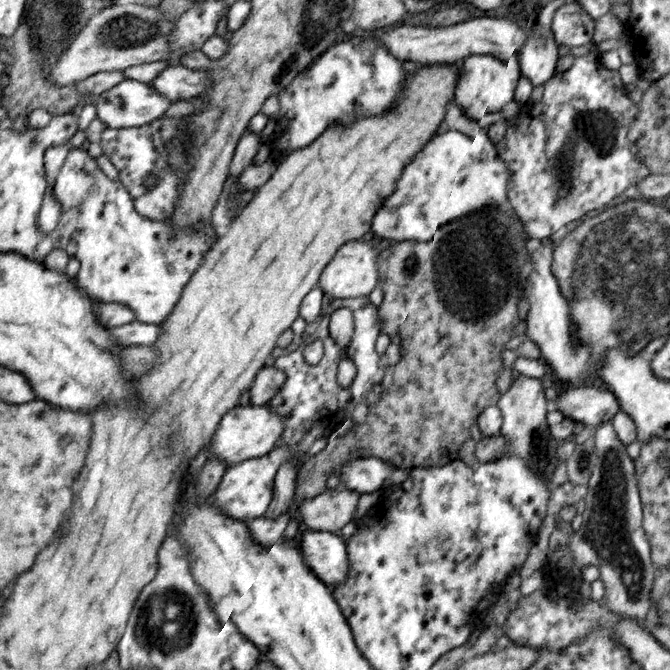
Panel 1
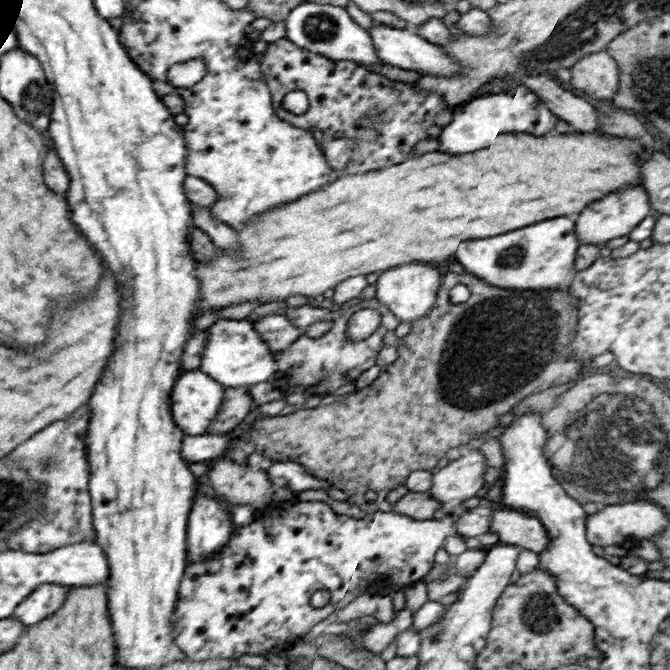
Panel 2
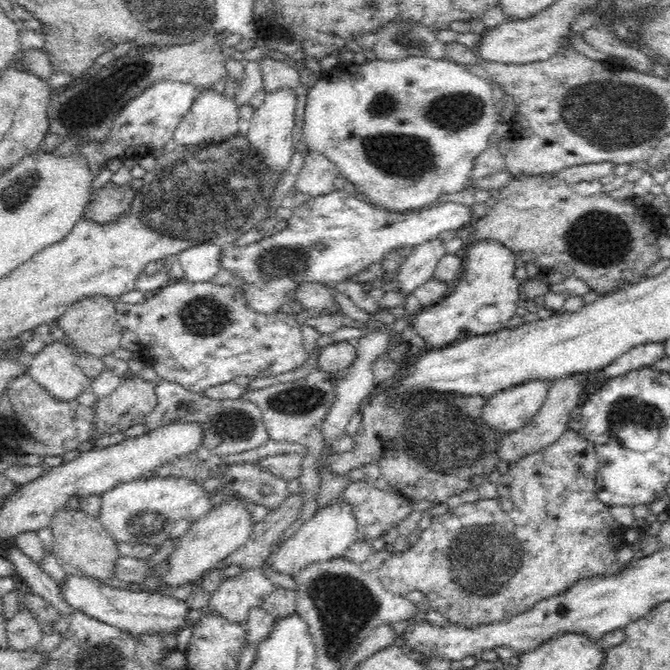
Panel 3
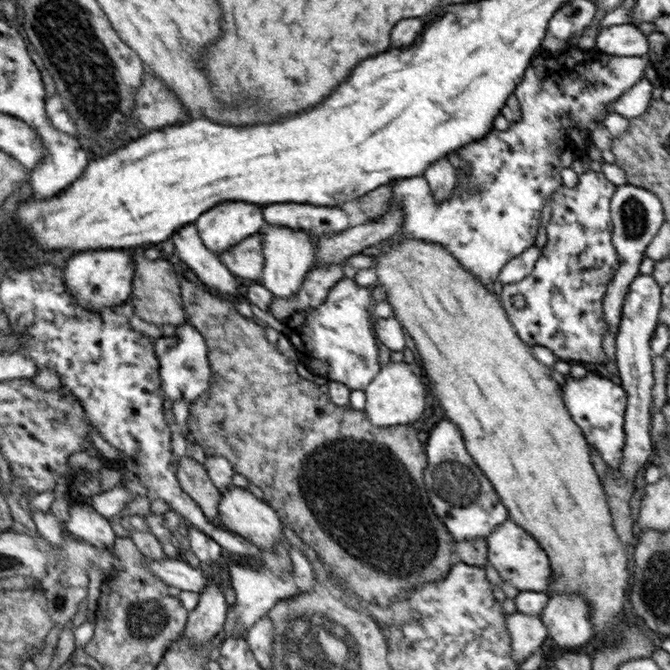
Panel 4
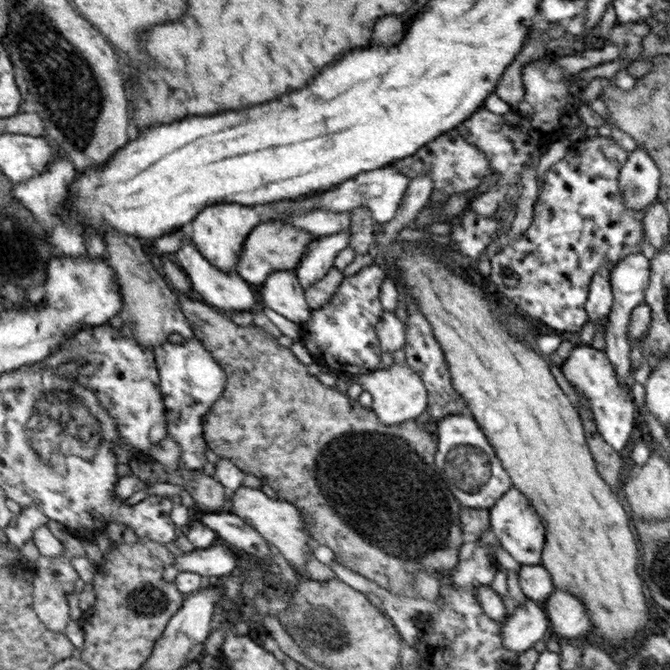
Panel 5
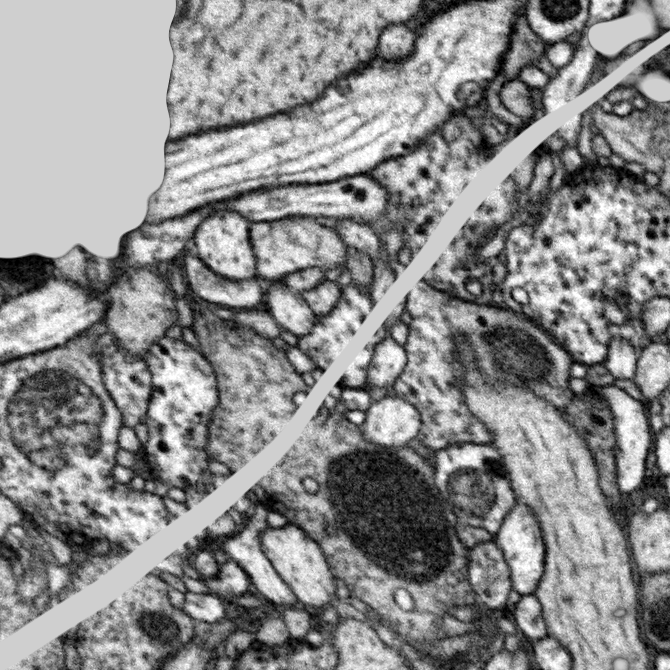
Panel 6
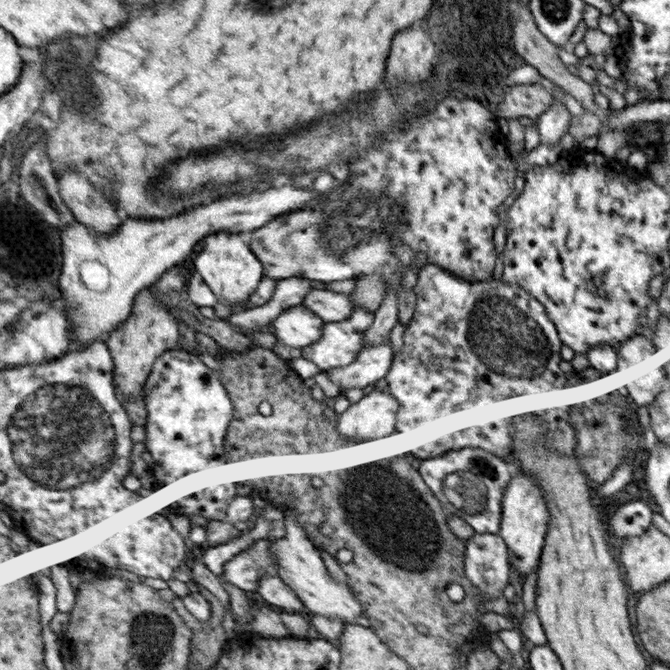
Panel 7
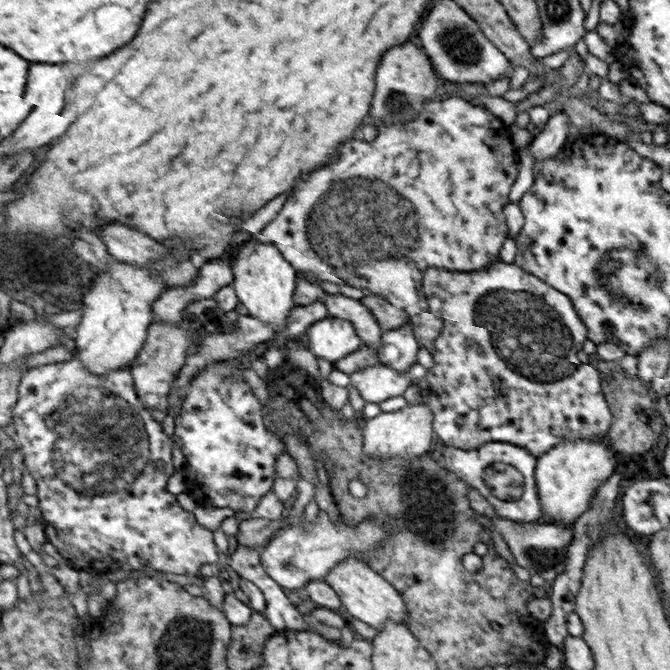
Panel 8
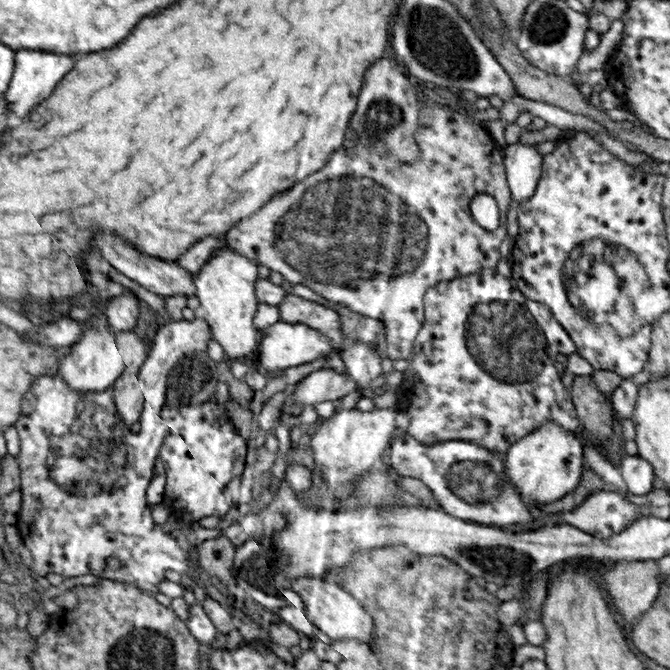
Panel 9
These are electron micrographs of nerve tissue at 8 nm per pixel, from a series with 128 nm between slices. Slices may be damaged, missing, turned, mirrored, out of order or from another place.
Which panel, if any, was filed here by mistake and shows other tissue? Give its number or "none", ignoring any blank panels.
3

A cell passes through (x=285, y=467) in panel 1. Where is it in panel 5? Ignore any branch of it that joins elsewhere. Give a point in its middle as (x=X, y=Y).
(x=271, y=247)

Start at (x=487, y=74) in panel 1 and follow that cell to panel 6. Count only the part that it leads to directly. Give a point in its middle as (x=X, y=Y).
(x=521, y=539)

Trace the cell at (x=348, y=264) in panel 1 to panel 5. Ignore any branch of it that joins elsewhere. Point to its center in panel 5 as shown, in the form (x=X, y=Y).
(x=399, y=396)

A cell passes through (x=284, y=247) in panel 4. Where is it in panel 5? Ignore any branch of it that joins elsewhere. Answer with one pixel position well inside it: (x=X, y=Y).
(x=283, y=292)

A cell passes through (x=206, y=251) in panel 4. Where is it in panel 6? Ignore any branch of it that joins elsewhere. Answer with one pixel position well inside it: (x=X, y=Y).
(x=240, y=295)

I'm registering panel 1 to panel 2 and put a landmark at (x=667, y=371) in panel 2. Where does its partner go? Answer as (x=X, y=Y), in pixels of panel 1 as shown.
(x=634, y=183)

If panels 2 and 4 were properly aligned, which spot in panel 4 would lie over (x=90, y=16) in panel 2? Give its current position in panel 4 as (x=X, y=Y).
(x=555, y=9)

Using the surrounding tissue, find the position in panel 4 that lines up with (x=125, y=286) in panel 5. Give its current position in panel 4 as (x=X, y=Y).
(x=128, y=287)

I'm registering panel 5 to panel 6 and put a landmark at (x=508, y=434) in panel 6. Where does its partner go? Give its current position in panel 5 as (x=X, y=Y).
(x=500, y=408)

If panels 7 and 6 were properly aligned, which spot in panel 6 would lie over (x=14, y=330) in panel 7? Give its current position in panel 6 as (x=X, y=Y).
(x=5, y=321)

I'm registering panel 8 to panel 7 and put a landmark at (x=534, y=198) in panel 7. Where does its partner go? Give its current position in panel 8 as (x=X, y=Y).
(x=543, y=191)

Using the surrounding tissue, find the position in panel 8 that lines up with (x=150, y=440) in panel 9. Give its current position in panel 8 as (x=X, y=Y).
(x=167, y=431)

